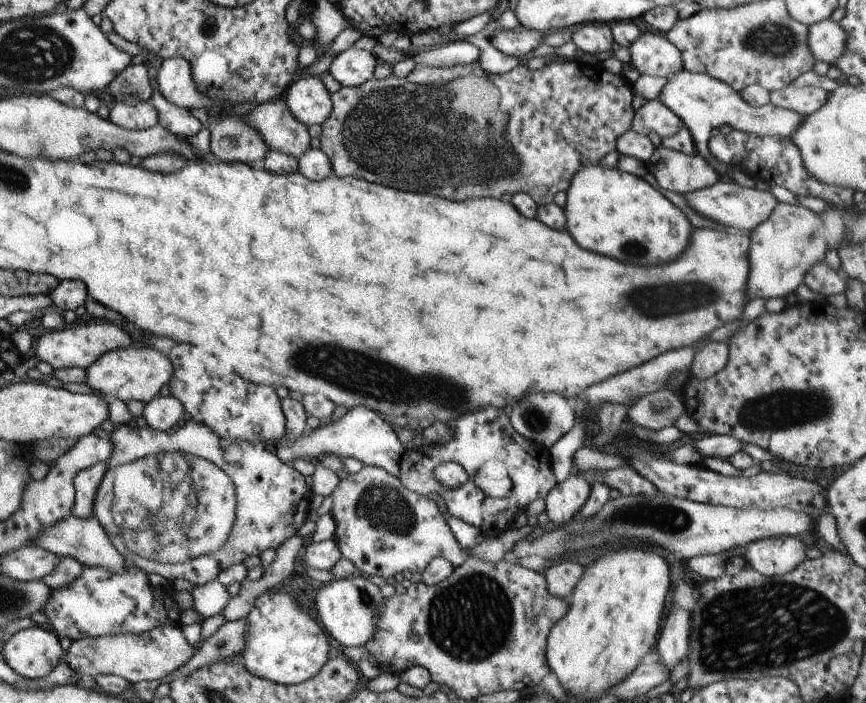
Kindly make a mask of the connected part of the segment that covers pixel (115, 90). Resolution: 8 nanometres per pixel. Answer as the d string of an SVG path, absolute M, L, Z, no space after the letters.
M144 64L127 65L106 86L106 92L113 96L115 102L127 103L128 105L149 101L153 89L149 84Z

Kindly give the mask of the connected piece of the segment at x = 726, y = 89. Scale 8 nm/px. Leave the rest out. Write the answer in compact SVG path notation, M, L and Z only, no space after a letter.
M683 69L668 78L669 81L661 88L656 99L666 107L669 107L671 112L682 120L682 124L690 132L691 143L694 144L698 155L703 157L719 175L722 175L727 170L727 163L716 161L712 157L712 153L710 153L712 138L709 134L711 134L713 128L728 124L732 129L753 133L764 138L769 136L787 137L789 139L795 134L796 129L799 128L800 123L804 120L805 115L773 106L770 102L758 107L747 104L740 97L740 93L735 92L723 81L706 74L692 73Z

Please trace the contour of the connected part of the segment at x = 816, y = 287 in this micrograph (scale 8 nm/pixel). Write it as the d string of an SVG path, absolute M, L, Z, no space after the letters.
M825 263L813 265L802 282L815 294L821 294L823 298L844 292L846 281L849 277L840 271L831 270Z

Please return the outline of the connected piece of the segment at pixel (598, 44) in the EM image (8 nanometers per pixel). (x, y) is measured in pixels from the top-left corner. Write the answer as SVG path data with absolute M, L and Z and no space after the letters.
M606 23L575 25L569 33L575 46L589 54L604 55L604 52L612 49L611 45L614 43L610 24Z

